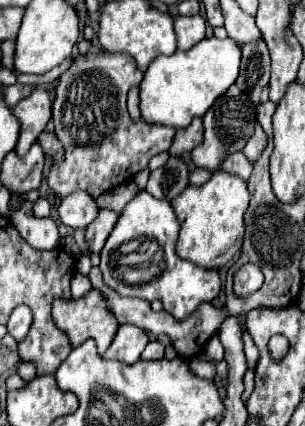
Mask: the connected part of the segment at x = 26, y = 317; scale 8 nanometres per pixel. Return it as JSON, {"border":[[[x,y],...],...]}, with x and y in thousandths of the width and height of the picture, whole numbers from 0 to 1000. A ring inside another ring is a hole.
{"border":[[[56,718],[30,746],[30,761],[23,761],[23,775],[30,784],[62,803],[89,789],[95,779],[95,765],[102,765],[108,746],[102,746],[102,728],[89,718]]]}

